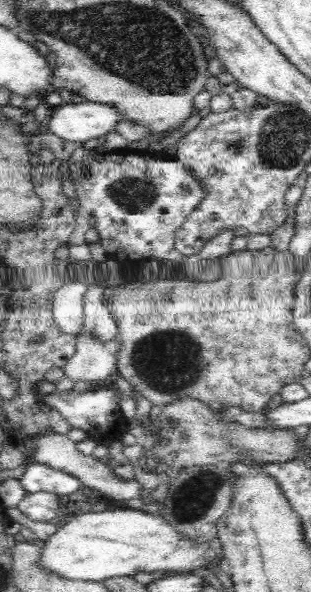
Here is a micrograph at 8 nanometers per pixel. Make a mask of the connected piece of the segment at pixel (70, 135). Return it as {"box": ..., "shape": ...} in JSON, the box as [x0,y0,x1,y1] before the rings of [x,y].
{"box":[44,102,124,144],"shape":[[[96,102],[63,103],[45,121],[44,130],[52,131],[66,141],[83,144],[88,139],[98,139],[112,131],[116,132],[118,123],[124,120],[110,105]]]}

